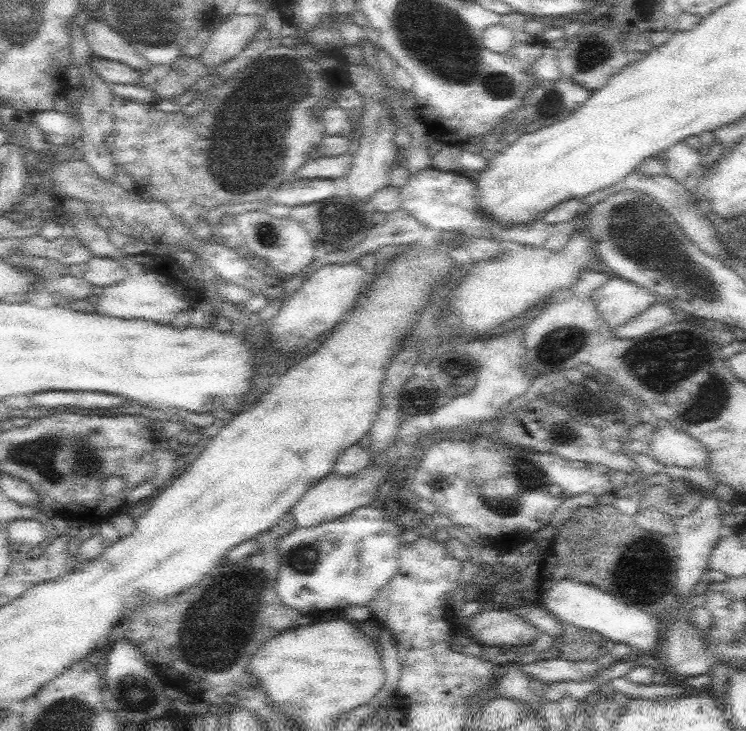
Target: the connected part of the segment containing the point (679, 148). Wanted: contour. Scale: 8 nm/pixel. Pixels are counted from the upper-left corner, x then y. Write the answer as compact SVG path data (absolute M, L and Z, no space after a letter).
M685 142L673 144L667 152L665 152L665 164L667 164L667 176L673 182L685 184L691 176L697 174L697 170L701 168L701 152L687 146Z

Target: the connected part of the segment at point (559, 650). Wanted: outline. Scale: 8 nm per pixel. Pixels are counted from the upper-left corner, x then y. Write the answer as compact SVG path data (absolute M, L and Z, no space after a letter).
M561 622L561 626L563 634L555 638L553 646L547 652L539 654L541 660L563 658L569 662L581 662L581 660L593 660L613 648L613 642L599 636L597 632L587 632L565 622Z

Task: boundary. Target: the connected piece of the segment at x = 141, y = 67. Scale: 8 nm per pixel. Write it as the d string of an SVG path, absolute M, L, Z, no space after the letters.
M101 16L89 20L83 32L91 46L91 52L95 52L97 56L107 60L117 60L121 64L135 68L137 72L151 70L151 64L147 62L147 58L141 52L137 52L137 48L129 44L121 34L117 34L117 30L113 30Z

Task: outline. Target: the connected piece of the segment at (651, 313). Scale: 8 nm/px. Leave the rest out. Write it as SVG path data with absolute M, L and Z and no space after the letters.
M655 302L651 308L647 308L647 312L641 312L639 316L635 316L631 322L627 322L621 328L615 328L613 334L621 340L631 340L631 338L639 338L643 334L649 334L657 328L663 328L669 322L675 322L679 318L675 318L677 310L669 308L667 302Z

